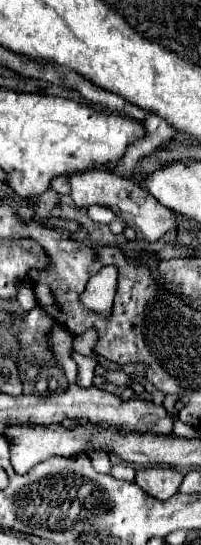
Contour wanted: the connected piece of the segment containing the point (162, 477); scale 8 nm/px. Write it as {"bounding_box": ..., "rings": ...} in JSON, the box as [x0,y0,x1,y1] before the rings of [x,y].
{"bounding_box":[135,467,183,501],"rings":[[[147,467],[137,471],[137,477],[135,477],[135,483],[145,493],[149,493],[159,501],[171,499],[179,491],[181,481],[183,481],[183,473],[171,467]]]}

